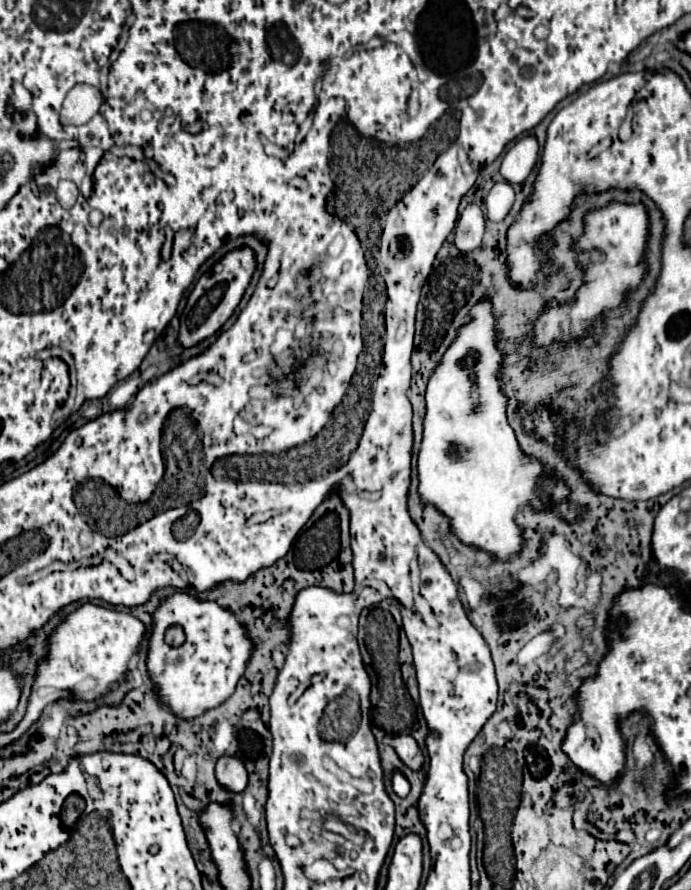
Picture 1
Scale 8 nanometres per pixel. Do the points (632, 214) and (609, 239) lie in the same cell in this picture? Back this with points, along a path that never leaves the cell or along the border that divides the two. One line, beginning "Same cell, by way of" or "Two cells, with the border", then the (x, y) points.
Same cell, by way of (623, 228)

